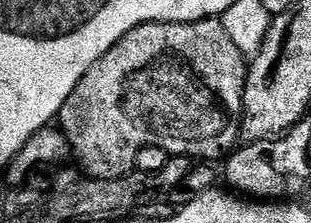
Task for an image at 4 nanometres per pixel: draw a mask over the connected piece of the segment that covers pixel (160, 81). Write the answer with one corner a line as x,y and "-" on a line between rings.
220,18
194,23
144,23
131,29
87,69
63,105
59,126
67,137
72,158
77,158
76,166
90,179
128,175
136,168
136,155
145,146
159,146
173,157
217,161
213,159
228,156
241,139
246,74
247,57
239,53

